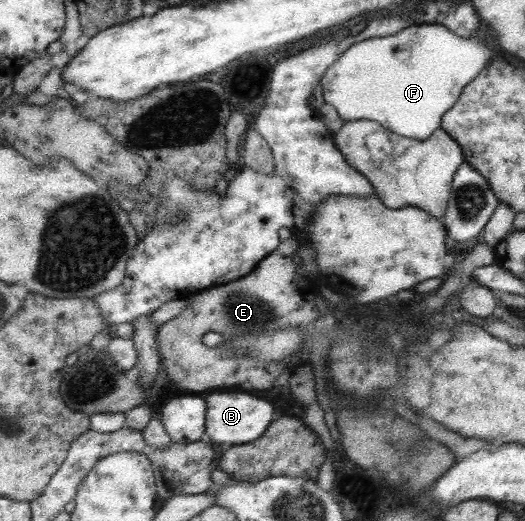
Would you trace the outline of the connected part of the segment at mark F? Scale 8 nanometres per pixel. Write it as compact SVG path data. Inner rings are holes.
M413 25L391 37L377 37L351 45L337 57L320 80L322 96L324 103L334 107L337 115L345 122L374 121L397 135L424 140L440 127L444 113L456 103L465 85L471 83L491 63L493 56L491 48L441 25Z

